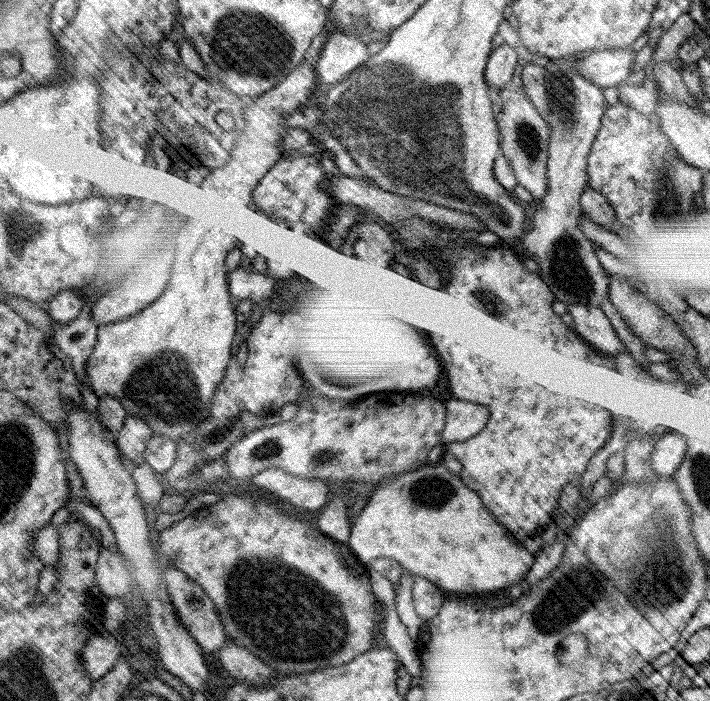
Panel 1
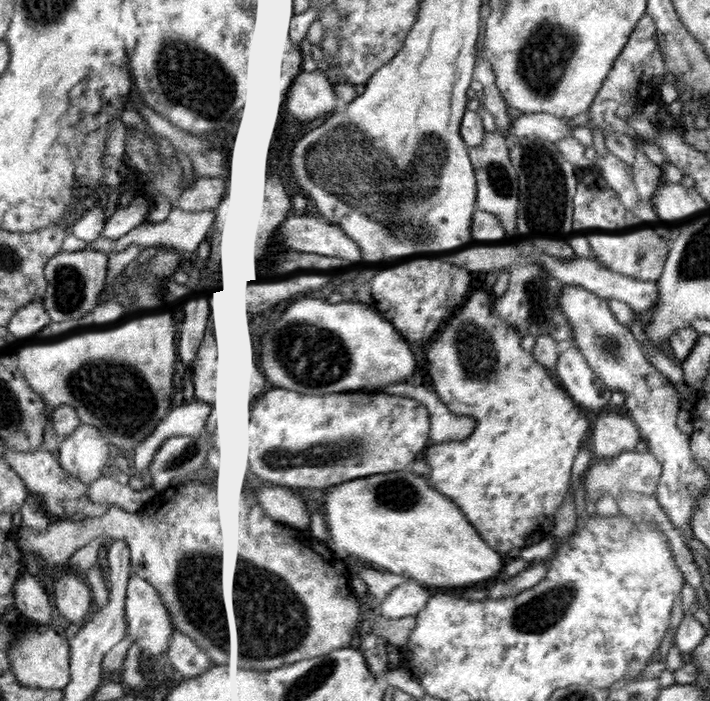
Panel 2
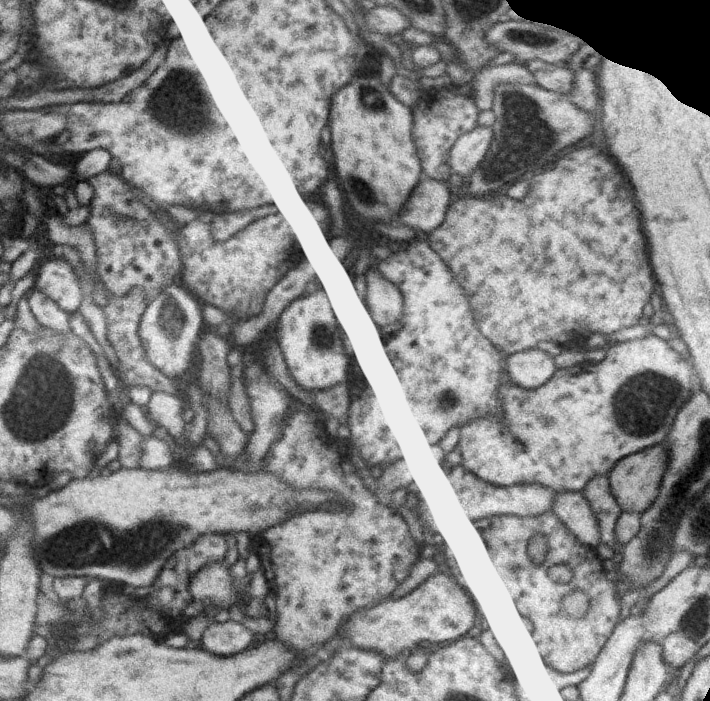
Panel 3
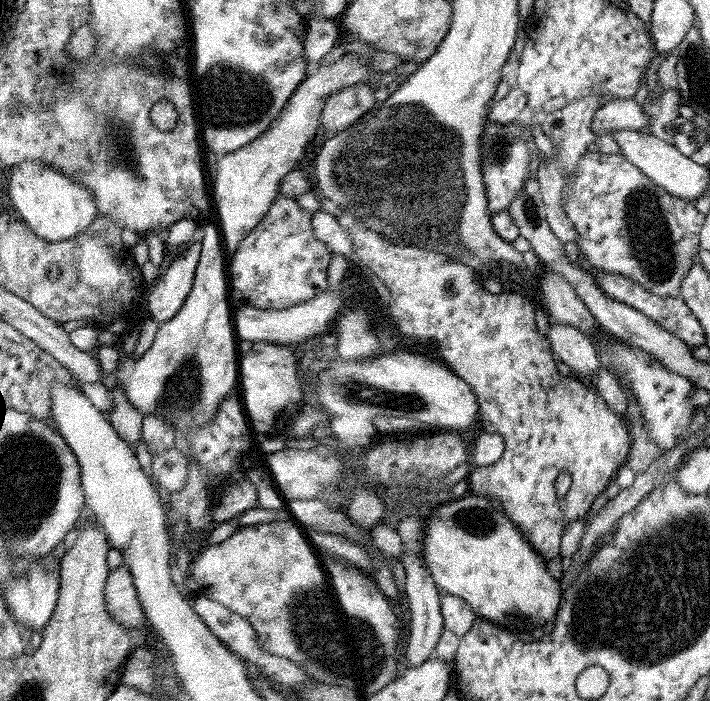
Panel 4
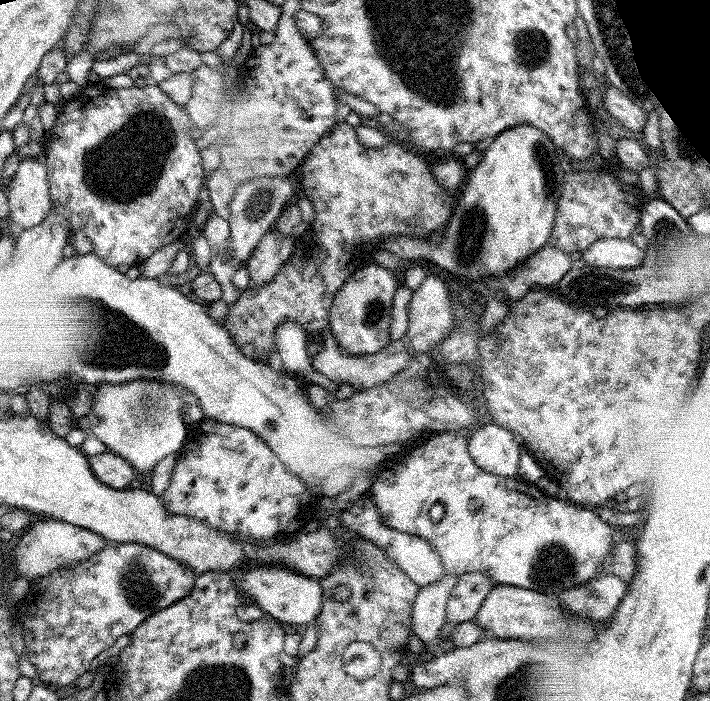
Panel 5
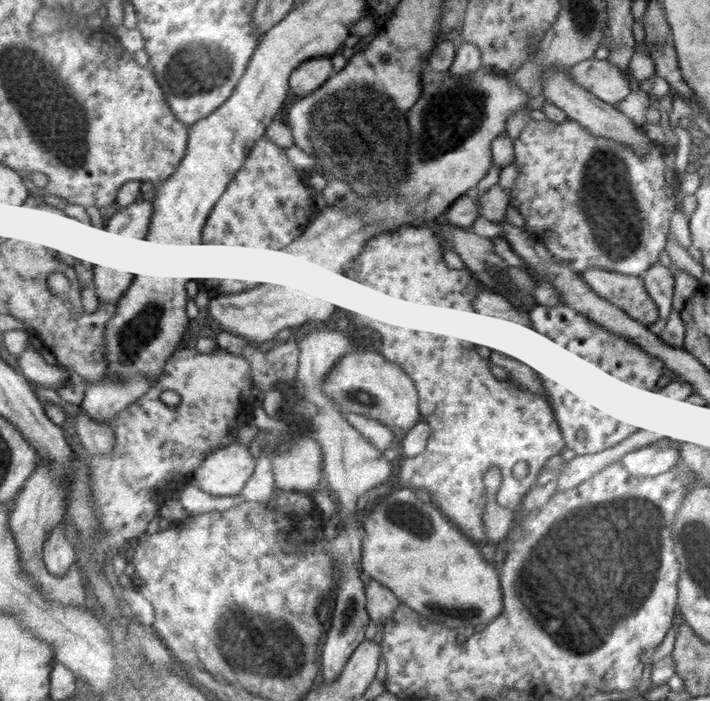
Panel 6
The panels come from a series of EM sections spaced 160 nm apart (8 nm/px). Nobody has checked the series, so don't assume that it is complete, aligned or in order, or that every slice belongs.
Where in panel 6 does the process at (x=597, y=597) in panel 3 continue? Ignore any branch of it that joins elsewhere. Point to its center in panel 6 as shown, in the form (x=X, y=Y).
(x=76, y=338)

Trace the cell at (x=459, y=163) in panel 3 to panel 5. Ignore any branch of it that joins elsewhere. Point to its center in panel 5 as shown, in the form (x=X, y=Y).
(x=620, y=253)

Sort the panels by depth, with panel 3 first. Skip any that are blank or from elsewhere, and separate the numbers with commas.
3, 5, 6, 4, 1, 2

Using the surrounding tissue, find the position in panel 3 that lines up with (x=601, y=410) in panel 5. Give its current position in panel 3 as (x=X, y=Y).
(x=578, y=261)

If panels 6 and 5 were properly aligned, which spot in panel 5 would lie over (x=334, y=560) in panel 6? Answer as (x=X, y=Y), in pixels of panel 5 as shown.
(x=534, y=312)

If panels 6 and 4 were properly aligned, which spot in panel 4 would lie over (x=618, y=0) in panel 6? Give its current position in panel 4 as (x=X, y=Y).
(x=655, y=40)

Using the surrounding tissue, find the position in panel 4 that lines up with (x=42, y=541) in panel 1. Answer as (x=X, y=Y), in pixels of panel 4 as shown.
(x=51, y=591)

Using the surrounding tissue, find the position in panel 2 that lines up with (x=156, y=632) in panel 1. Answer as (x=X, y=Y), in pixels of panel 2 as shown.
(x=115, y=639)

